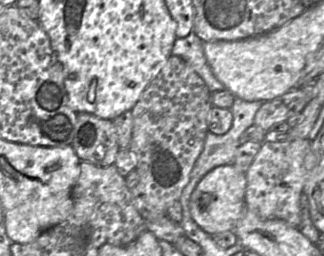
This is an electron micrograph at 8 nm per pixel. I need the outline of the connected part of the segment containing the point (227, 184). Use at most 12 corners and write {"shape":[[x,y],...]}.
{"shape":[[206,174],[190,214],[207,234],[234,231],[245,213],[246,175]]}

